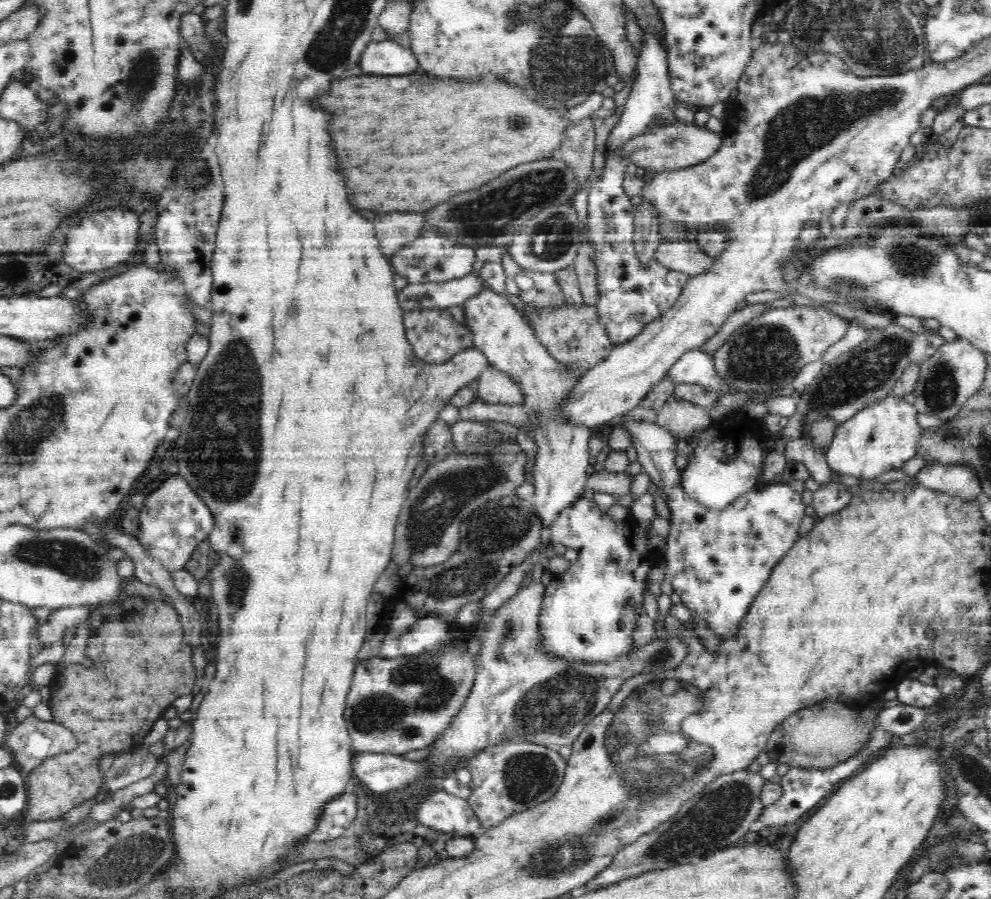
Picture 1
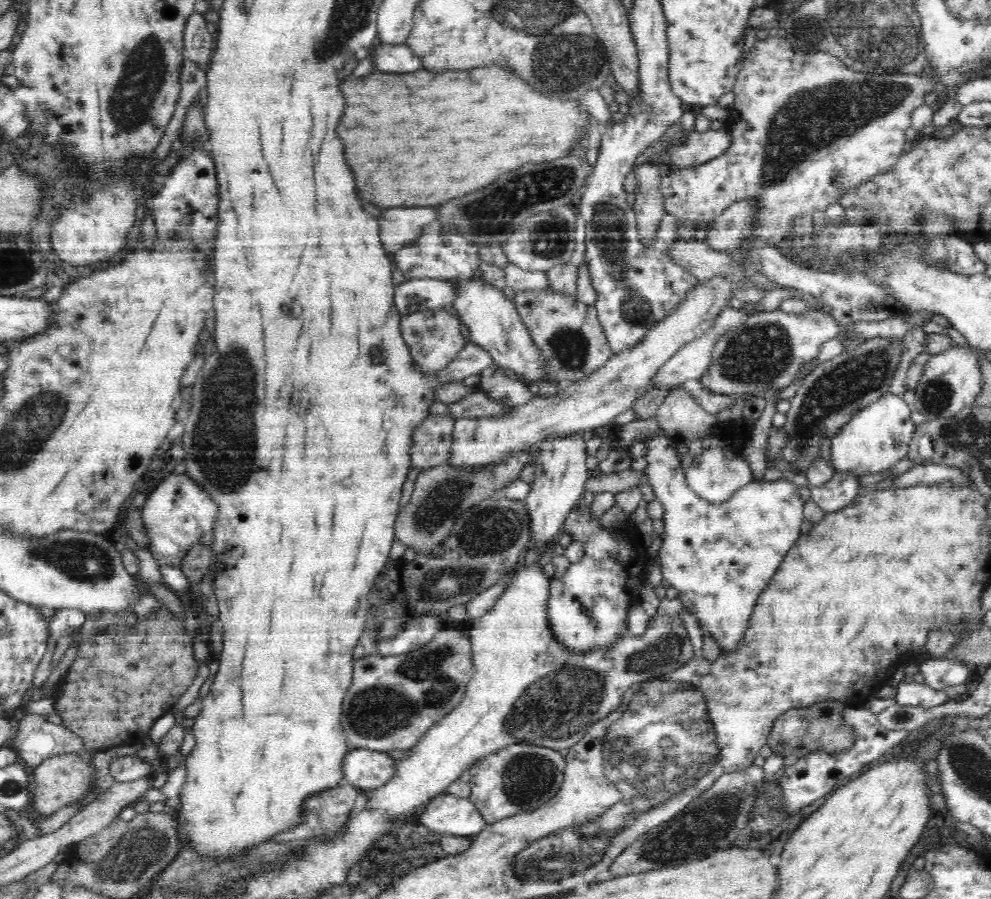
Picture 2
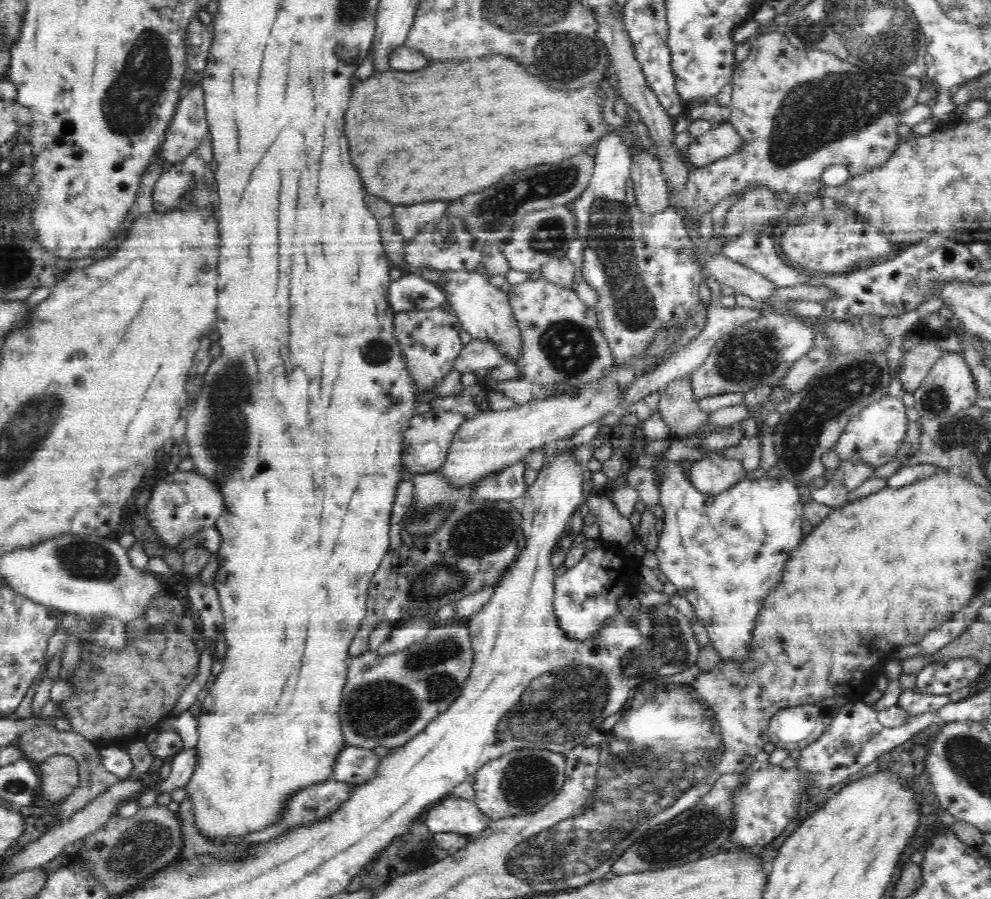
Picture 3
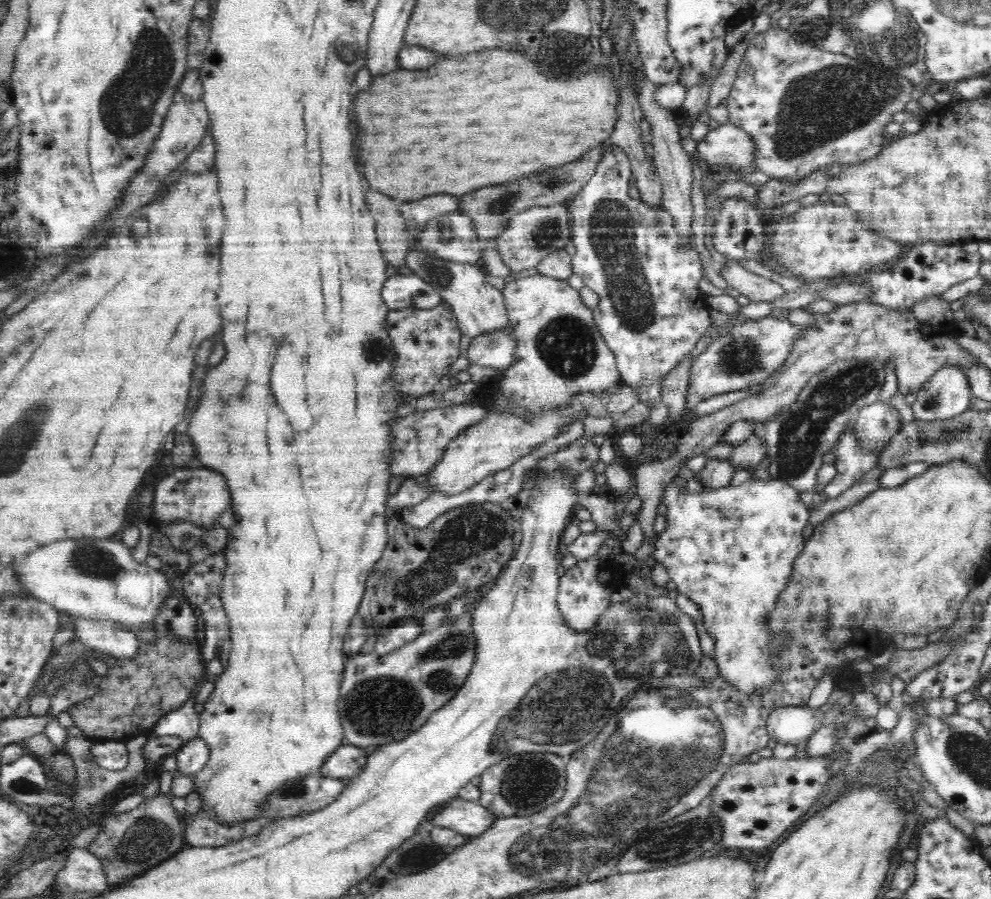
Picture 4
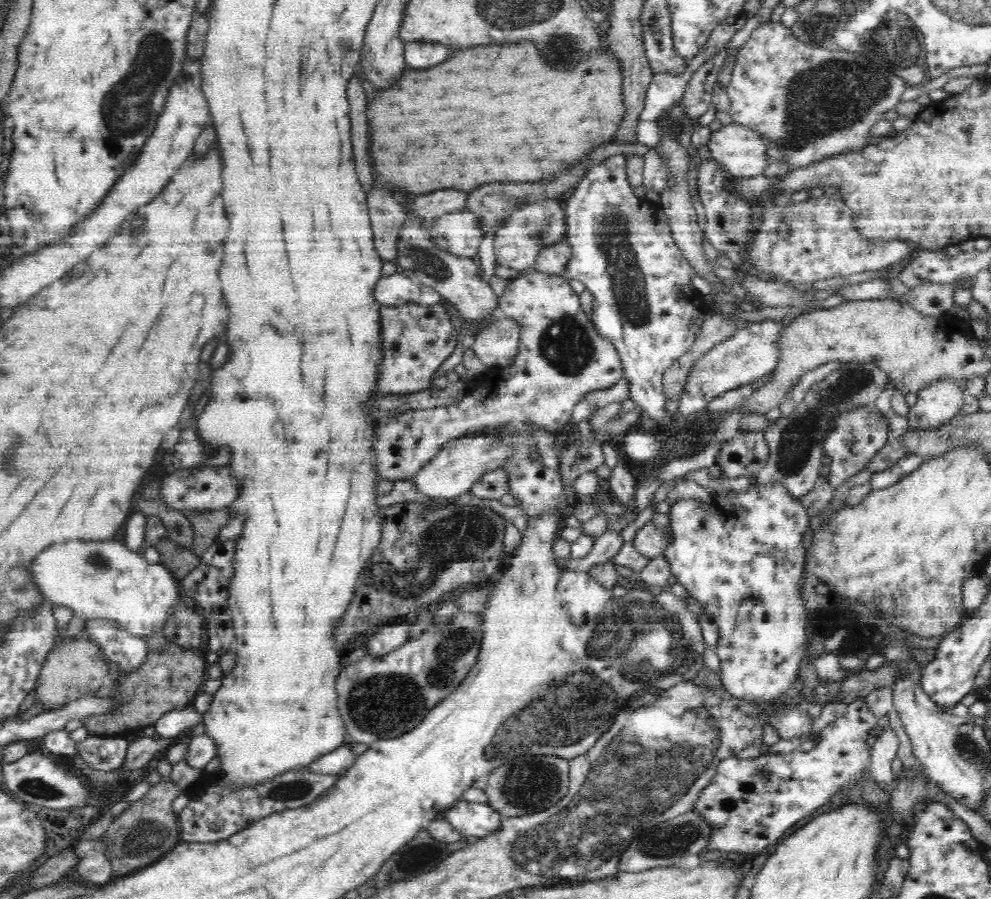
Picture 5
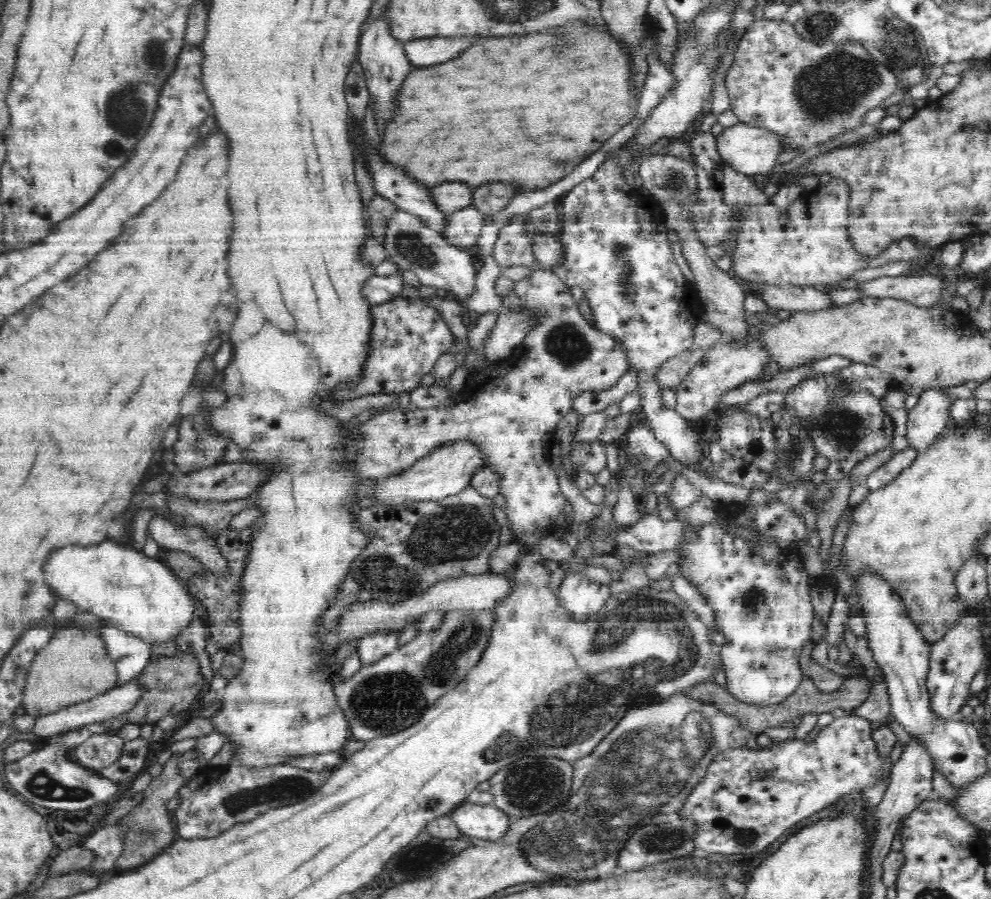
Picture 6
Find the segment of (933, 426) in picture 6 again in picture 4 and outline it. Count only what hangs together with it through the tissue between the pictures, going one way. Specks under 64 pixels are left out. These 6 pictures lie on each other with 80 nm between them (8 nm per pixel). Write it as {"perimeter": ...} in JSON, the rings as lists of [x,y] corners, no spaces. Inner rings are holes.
{"perimeter":[[[957,363],[939,367],[914,394],[916,400],[911,405],[914,420],[925,422],[944,420],[966,412],[972,397],[965,371]]]}

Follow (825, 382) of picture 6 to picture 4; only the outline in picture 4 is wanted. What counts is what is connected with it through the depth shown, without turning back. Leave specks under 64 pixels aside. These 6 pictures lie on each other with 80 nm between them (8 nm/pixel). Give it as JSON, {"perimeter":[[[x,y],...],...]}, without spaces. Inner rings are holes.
{"perimeter":[[[852,428],[844,431],[833,448],[836,462],[833,464],[838,473],[820,493],[826,500],[835,499],[853,484],[873,470],[878,464],[879,454],[866,453]]]}

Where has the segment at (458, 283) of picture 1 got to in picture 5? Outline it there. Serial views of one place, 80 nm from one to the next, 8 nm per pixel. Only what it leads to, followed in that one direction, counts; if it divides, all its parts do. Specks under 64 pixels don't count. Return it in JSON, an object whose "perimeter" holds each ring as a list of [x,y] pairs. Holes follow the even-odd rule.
{"perimeter":[[[401,271],[382,276],[376,284],[374,295],[377,302],[386,306],[406,303],[430,306],[442,300],[442,295],[436,290],[424,286],[415,277],[406,277]]]}

